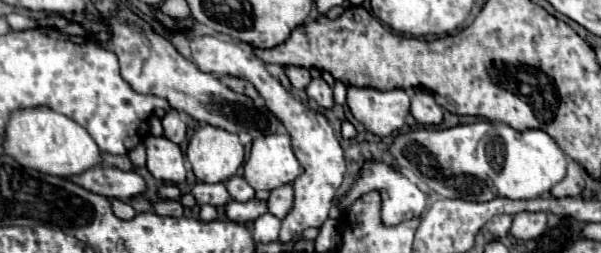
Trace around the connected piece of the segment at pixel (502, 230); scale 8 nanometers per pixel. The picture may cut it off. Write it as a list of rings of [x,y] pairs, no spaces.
[[[495,215],[495,219],[489,219],[487,221],[487,229],[495,235],[495,237],[505,237],[509,233],[509,227],[511,227],[511,221],[513,217],[511,215]]]

